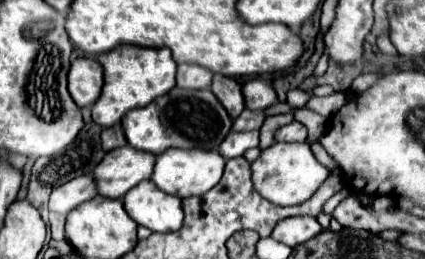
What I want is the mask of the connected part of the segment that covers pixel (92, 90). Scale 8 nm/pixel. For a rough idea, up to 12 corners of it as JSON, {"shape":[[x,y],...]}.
{"shape":[[76,57],[68,91],[78,107],[92,105],[104,83],[102,65]]}

